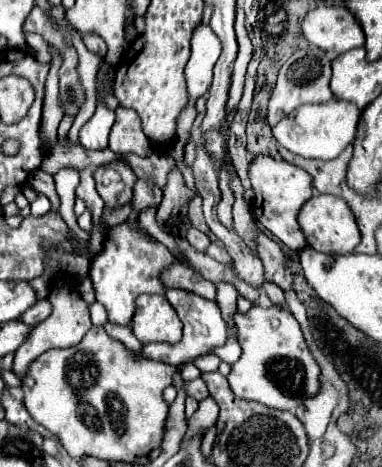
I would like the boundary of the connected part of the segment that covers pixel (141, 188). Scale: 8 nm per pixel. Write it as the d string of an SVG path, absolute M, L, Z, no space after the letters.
M138 178L136 186L134 186L134 196L132 196L134 210L138 212L138 210L144 210L148 206L158 206L160 200L162 200L162 188L150 180Z

